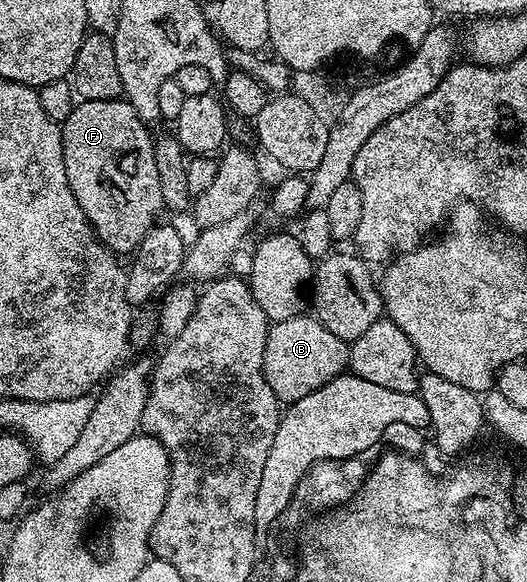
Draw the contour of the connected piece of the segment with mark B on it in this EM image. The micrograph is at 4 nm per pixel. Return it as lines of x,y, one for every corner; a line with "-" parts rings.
300,315
293,319
274,322
267,330
263,352
263,374
280,403
305,399
325,383
339,377
348,368
351,350
348,342
337,339
313,315

